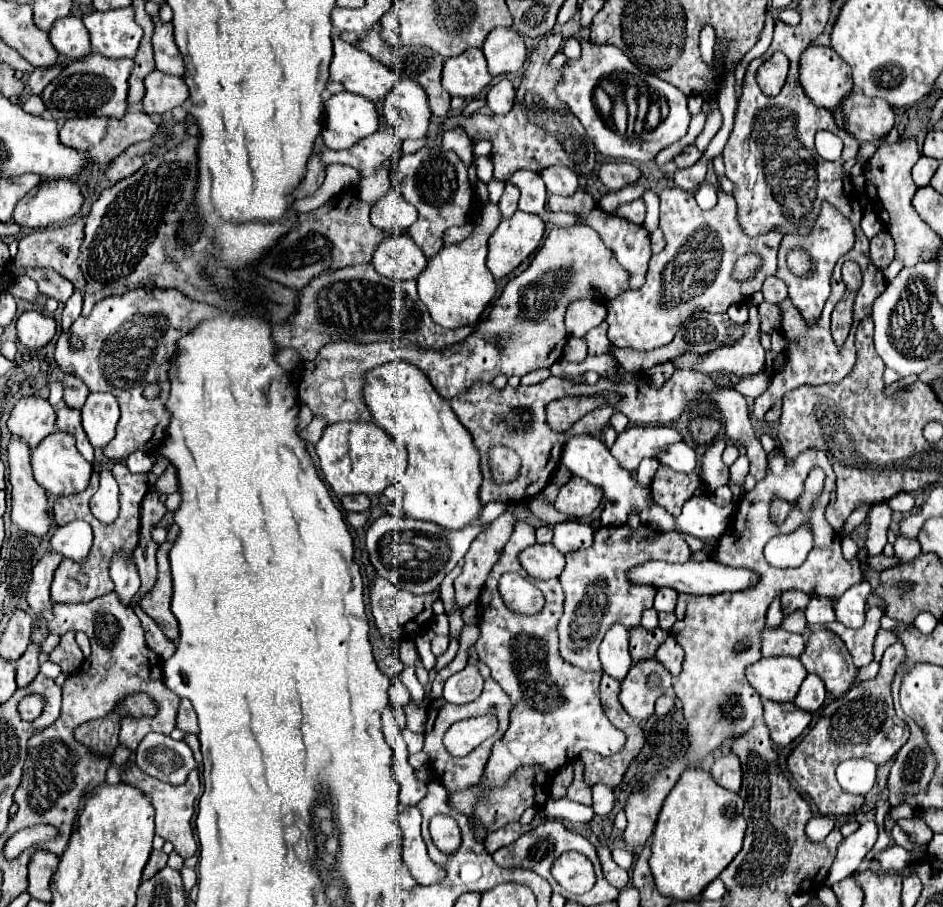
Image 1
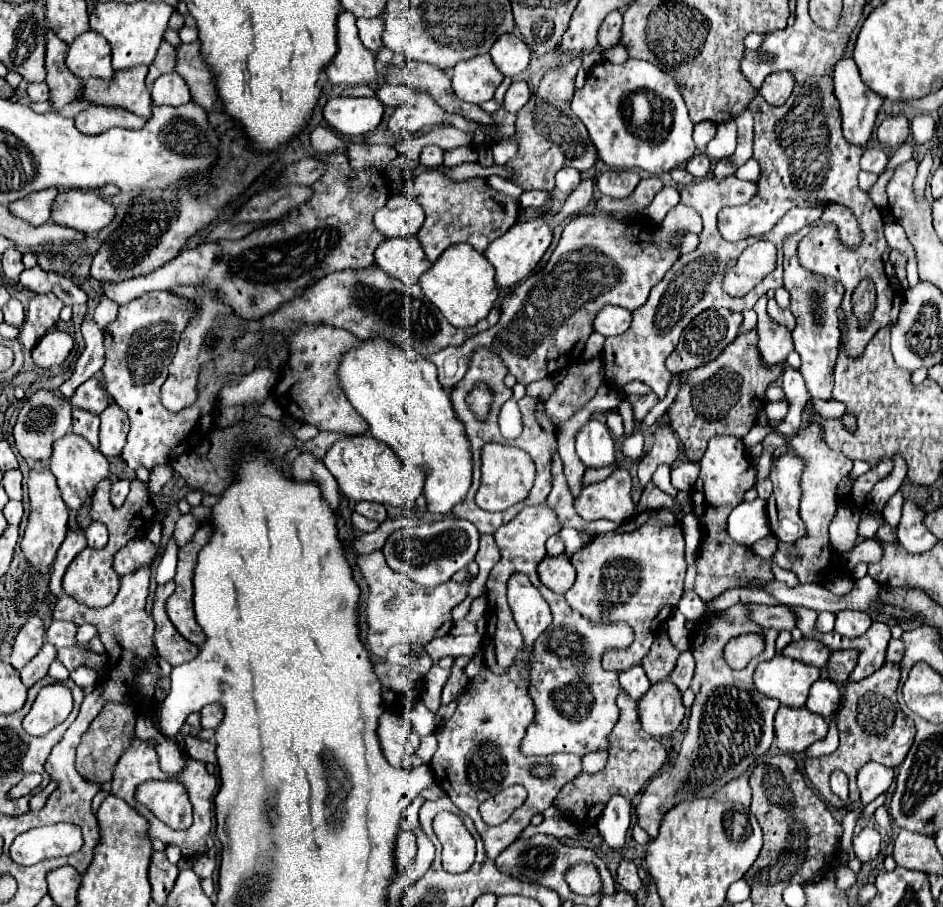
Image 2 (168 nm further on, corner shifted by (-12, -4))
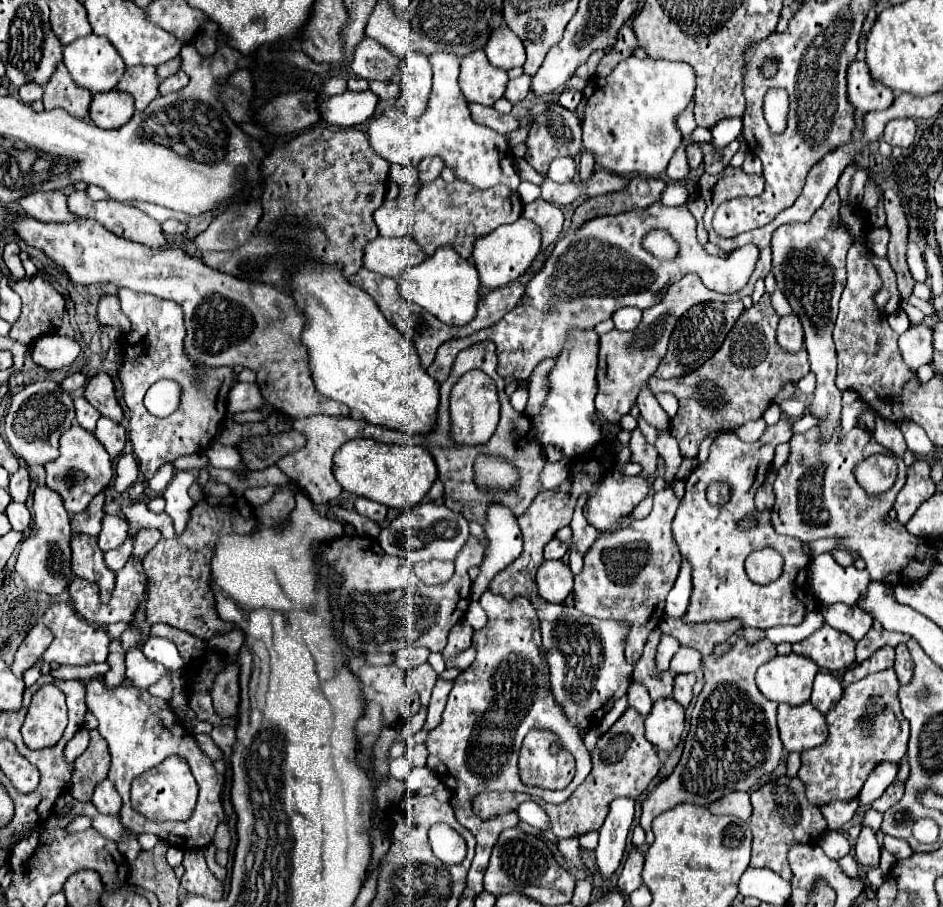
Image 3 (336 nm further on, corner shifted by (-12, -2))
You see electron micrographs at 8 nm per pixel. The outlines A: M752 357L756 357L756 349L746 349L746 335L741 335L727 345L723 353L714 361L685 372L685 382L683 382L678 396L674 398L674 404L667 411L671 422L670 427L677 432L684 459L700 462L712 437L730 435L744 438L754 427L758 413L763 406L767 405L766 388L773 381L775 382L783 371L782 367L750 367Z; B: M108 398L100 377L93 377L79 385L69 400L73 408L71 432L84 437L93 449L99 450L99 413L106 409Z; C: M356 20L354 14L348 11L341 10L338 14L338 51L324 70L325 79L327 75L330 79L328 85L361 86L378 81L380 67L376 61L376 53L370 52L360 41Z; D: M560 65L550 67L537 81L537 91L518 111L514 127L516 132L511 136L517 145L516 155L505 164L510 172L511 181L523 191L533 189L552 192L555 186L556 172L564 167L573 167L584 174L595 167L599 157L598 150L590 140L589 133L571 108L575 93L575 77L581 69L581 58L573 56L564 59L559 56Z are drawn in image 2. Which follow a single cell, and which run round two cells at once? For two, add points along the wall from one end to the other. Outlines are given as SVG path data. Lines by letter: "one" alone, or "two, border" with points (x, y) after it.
A: one
B: two, border (73, 408), (79, 407), (98, 415)
C: one
D: one

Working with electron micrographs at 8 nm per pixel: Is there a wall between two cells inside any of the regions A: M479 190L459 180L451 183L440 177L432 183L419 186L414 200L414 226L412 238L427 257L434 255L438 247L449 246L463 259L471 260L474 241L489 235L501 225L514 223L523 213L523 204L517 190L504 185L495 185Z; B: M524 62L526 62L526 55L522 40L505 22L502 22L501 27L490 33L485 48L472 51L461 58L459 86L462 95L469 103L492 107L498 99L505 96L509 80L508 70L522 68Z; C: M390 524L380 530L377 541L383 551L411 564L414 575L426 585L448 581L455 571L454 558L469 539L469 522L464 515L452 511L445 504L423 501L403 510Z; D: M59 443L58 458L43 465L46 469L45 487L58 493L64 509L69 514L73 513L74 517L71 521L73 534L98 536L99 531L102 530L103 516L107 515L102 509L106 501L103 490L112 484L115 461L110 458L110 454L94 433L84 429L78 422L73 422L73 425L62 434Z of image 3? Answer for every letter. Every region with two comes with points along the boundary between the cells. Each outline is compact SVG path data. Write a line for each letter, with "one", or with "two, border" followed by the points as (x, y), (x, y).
A: one
B: two, border (483, 49), (485, 57), (494, 66), (498, 66), (506, 72)
C: two, border (452, 562), (434, 558), (411, 564)
D: two, border (102, 492), (83, 511), (74, 516)

